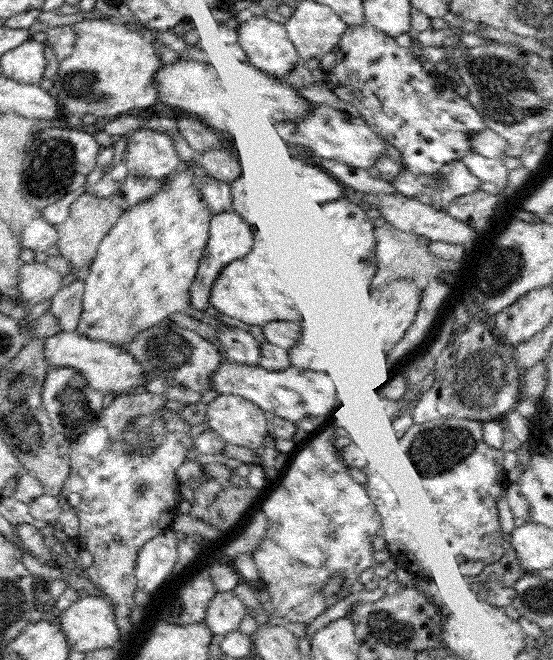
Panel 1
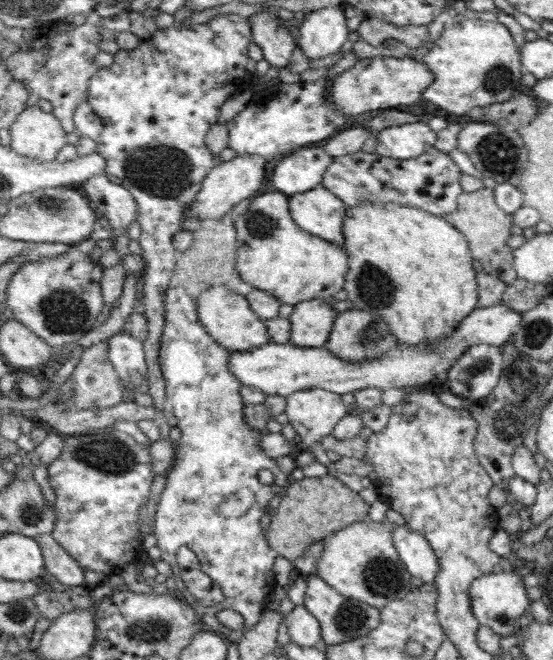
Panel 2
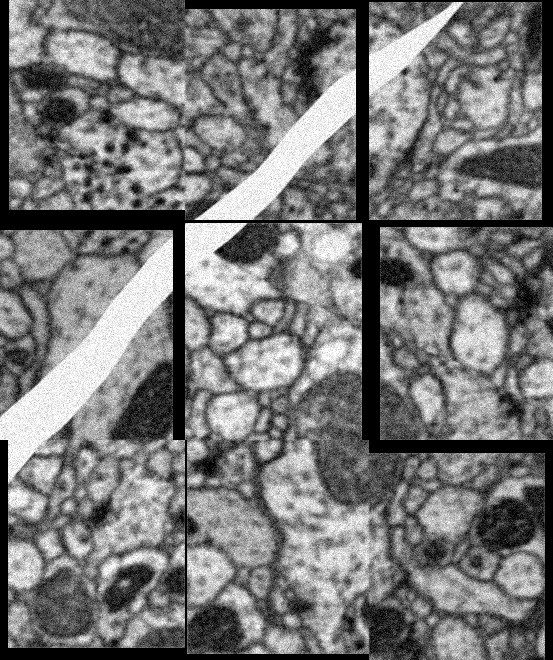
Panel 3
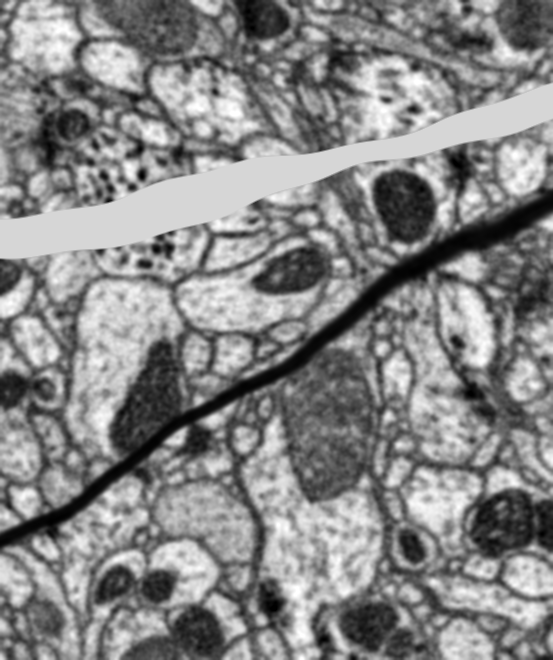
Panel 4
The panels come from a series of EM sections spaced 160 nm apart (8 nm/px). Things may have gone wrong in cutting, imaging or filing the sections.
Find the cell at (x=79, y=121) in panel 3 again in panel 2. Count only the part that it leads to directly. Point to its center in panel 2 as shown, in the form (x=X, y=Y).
(x=430, y=182)

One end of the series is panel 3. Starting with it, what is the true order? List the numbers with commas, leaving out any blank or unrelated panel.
3, 4, 2, 1

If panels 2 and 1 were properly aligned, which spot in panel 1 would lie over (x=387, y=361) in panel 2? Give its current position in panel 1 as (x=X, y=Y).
(x=152, y=372)

